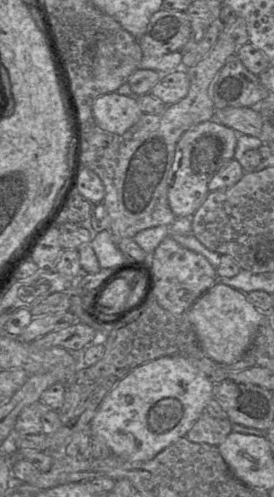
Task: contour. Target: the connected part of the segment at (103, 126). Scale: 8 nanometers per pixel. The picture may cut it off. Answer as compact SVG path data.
M116 92L97 97L92 104L95 125L102 131L123 135L143 114L137 97L123 96Z

